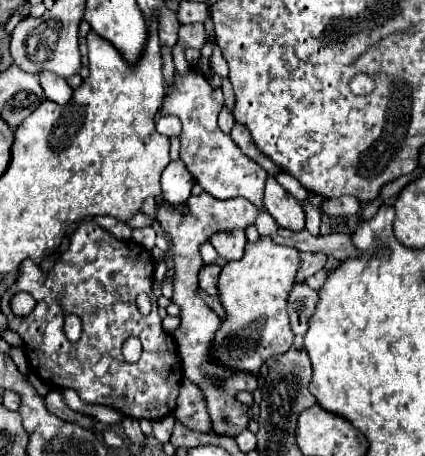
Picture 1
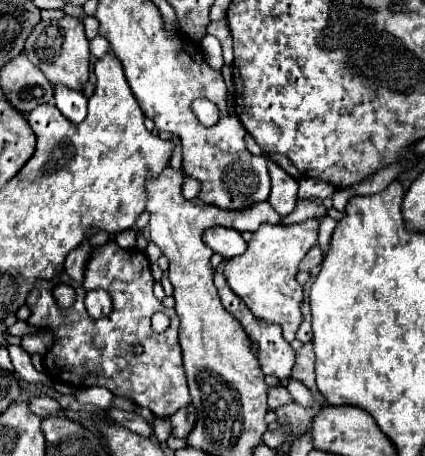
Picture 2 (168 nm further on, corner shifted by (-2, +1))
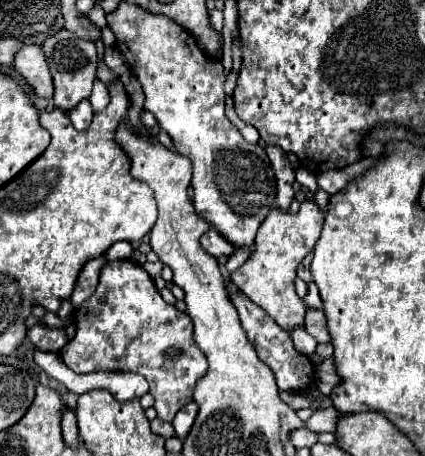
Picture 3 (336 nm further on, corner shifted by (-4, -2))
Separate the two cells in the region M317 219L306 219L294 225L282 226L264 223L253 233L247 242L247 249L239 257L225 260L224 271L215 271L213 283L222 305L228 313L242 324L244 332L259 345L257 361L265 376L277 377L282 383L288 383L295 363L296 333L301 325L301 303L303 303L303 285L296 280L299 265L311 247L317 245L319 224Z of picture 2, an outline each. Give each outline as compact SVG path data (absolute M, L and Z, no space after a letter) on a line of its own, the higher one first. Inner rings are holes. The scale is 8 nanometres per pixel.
M306 219L288 226L264 223L247 242L243 255L225 260L223 272L232 292L246 303L256 320L279 325L290 344L296 343L303 303L303 285L296 280L296 274L306 253L317 245L319 224L316 220Z
M215 271L213 274L213 283L214 286L216 286L219 299L222 302L224 309L226 309L228 313L231 313L231 315L242 324L242 328L244 328L244 332L249 335L249 338L258 343L259 352L257 361L259 361L260 369L262 369L264 375L277 377L277 379L280 379L280 382L288 383L291 370L295 363L295 345L288 343L288 341L284 339L282 329L279 325L263 323L253 317L250 309L246 306L246 303L244 303L242 299L239 299L236 294L232 292L232 289L230 289L226 282L224 272Z

